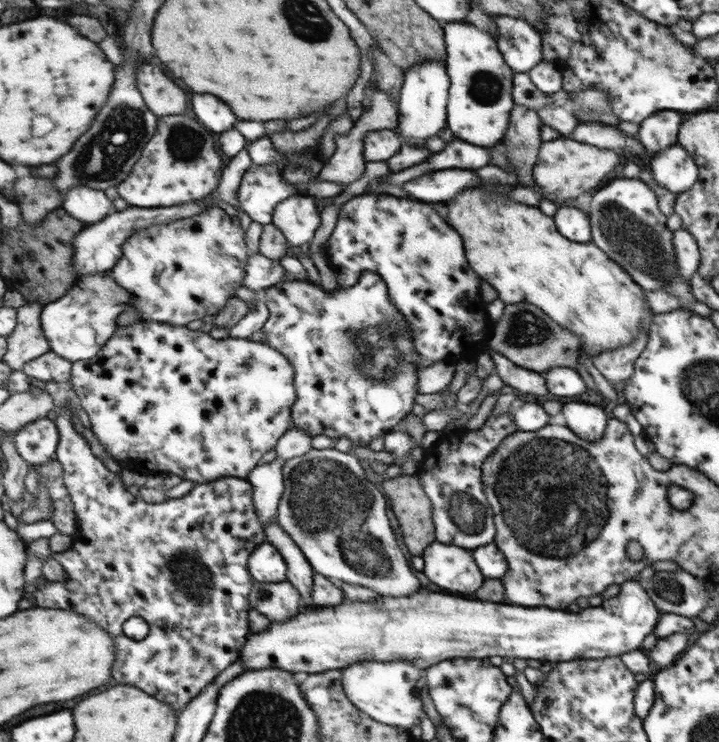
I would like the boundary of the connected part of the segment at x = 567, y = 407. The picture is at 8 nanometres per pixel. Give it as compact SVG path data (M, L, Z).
M567 402L561 406L561 416L565 420L565 427L587 441L601 438L609 418L607 406L603 403L591 406L591 404Z

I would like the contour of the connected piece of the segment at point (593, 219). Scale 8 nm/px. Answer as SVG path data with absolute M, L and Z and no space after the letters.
M616 178L597 190L590 204L590 242L600 247L613 262L628 272L633 282L642 290L665 290L675 296L680 304L691 304L695 297L687 282L676 267L676 250L673 248L672 232L665 226L665 216L657 210L657 198L639 178Z

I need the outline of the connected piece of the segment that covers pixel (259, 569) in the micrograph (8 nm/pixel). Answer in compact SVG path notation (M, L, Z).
M263 542L252 550L247 560L249 574L255 581L275 583L285 581L287 563L272 544Z

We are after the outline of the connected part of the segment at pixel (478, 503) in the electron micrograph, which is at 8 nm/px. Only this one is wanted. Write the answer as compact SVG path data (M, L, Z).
M509 412L489 416L478 430L465 431L461 436L445 433L431 446L420 452L419 468L415 473L420 487L432 503L432 522L437 542L445 542L469 550L495 541L495 515L486 501L481 486L481 463L505 438L517 432Z

